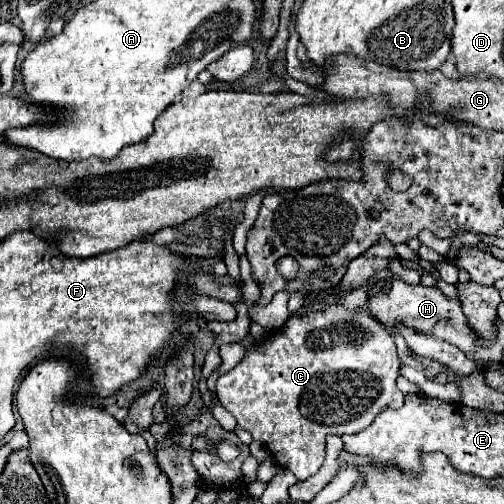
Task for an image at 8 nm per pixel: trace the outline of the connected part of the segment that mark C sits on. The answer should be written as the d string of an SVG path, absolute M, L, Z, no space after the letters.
M340 304L326 306L322 312L292 314L280 330L272 330L246 352L242 362L216 382L220 404L234 414L238 426L248 430L270 456L288 468L298 480L316 474L324 462L328 434L356 434L372 424L386 408L400 408L404 394L396 386L400 360L392 332L370 316L366 308L346 308Z

